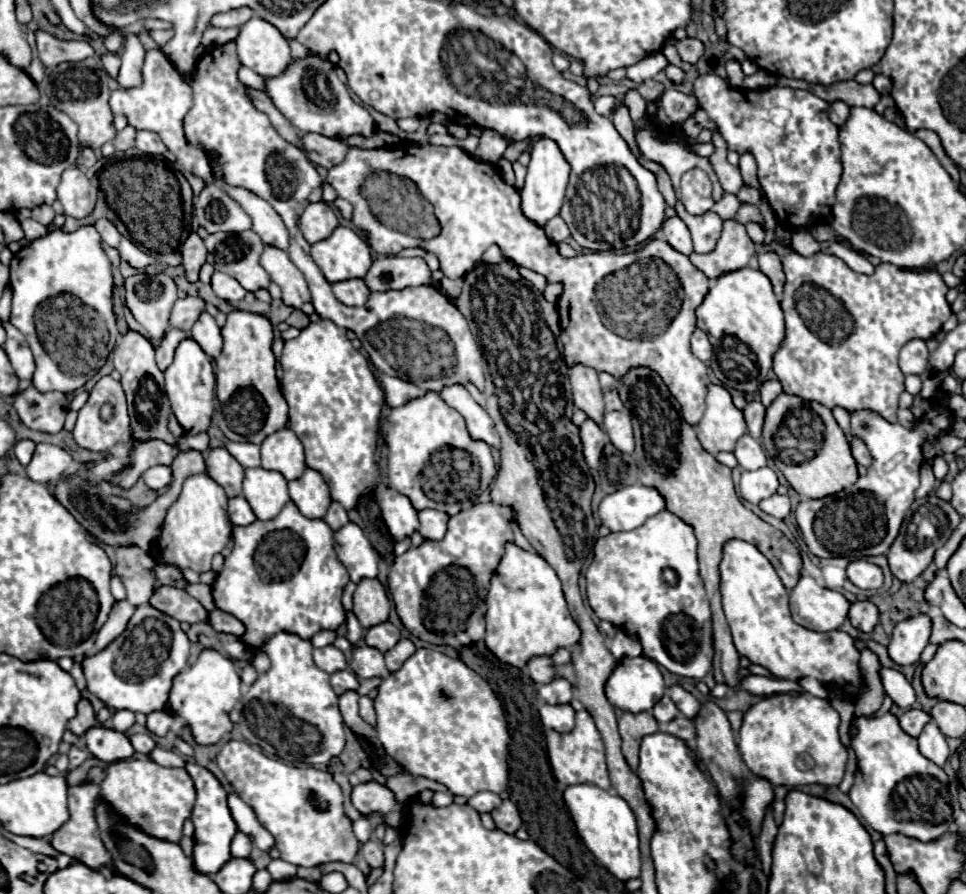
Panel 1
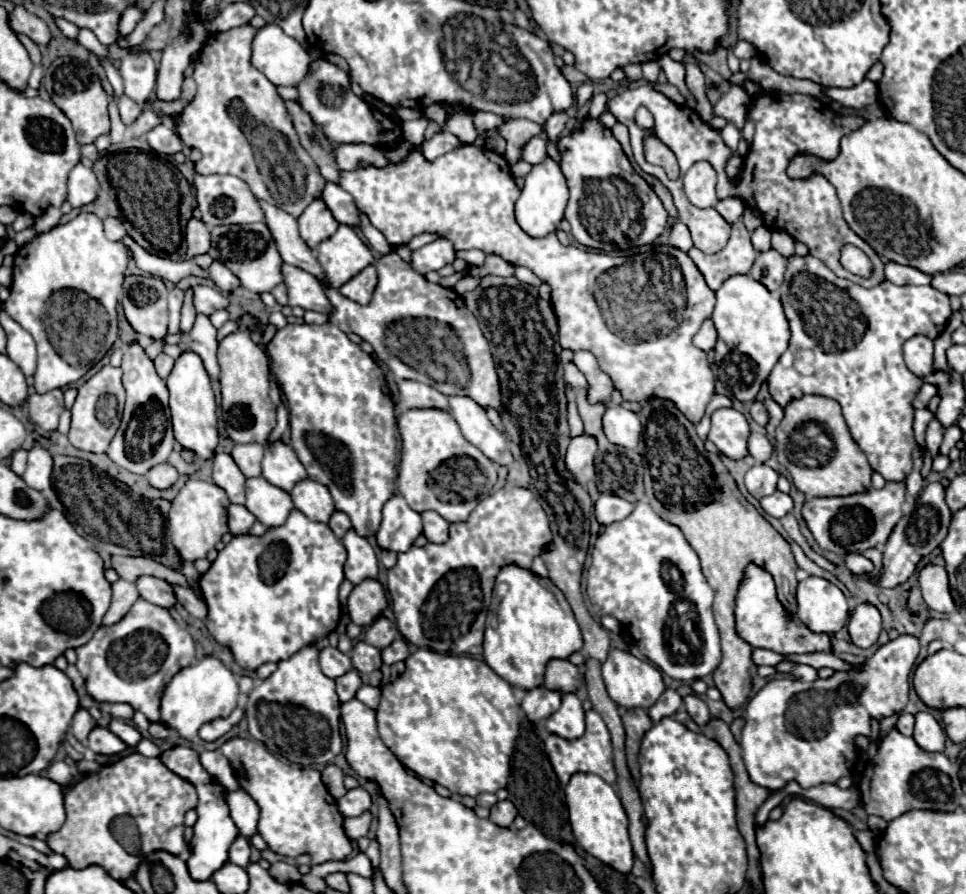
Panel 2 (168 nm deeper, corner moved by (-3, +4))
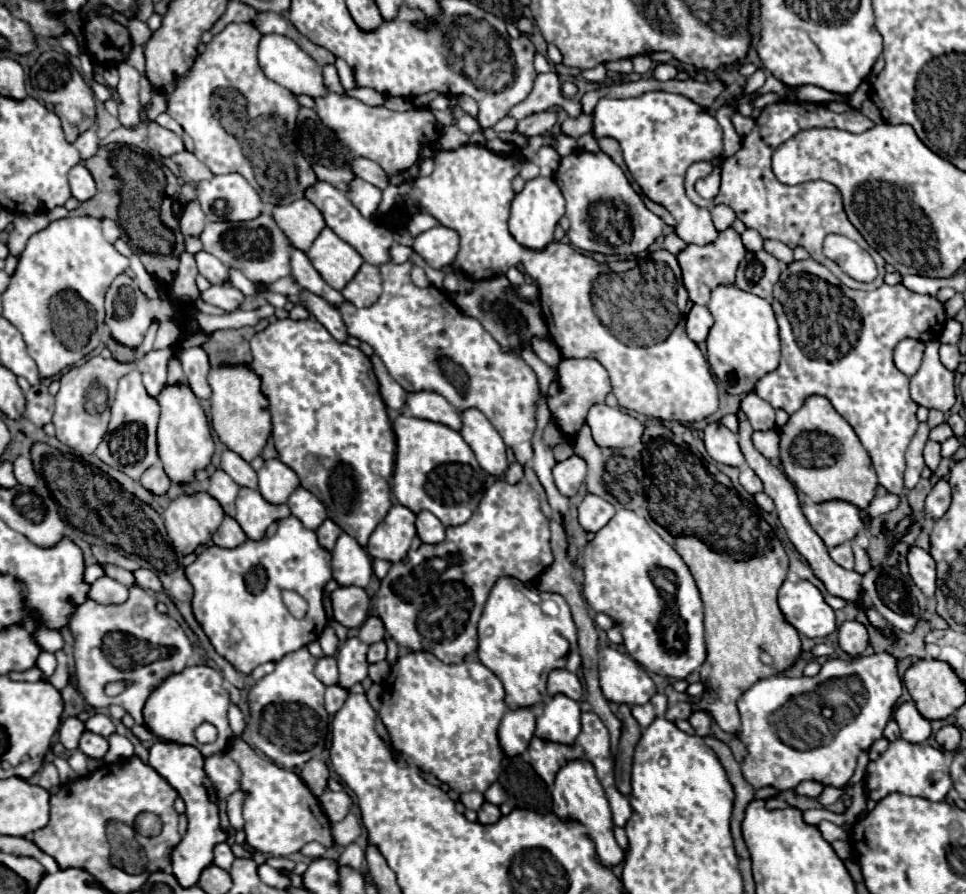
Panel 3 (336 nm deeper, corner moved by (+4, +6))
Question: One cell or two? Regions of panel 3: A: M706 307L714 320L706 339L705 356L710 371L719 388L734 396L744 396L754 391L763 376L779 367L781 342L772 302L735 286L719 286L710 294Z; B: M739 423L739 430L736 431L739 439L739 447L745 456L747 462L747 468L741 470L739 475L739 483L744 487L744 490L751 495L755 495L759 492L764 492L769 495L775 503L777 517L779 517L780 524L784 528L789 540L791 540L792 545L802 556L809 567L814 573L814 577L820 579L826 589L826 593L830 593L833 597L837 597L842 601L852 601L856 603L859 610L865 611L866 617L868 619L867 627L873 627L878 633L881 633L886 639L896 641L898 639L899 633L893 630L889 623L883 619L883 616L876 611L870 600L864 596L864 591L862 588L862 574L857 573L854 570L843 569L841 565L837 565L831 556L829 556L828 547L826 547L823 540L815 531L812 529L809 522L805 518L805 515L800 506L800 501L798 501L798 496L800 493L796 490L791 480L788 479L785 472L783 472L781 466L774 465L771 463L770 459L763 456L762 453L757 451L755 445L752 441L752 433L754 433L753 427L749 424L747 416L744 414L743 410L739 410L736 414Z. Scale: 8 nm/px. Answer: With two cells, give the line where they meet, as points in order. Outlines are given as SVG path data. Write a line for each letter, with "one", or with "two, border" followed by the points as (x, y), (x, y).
A: one
B: two, border (748, 467), (758, 476), (764, 491)

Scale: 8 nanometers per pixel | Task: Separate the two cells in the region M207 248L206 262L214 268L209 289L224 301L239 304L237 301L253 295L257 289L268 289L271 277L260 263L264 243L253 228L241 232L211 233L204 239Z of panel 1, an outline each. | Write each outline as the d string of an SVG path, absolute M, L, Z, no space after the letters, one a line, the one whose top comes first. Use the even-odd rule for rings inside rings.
M253 228L241 232L218 232L211 233L204 239L207 248L206 262L213 266L214 270L225 273L236 279L241 287L253 295L257 289L268 289L271 285L271 277L265 272L260 263L264 243Z
M214 270L208 287L217 297L235 304L239 304L237 302L239 299L243 299L243 297L248 297L249 295L236 279L217 270Z

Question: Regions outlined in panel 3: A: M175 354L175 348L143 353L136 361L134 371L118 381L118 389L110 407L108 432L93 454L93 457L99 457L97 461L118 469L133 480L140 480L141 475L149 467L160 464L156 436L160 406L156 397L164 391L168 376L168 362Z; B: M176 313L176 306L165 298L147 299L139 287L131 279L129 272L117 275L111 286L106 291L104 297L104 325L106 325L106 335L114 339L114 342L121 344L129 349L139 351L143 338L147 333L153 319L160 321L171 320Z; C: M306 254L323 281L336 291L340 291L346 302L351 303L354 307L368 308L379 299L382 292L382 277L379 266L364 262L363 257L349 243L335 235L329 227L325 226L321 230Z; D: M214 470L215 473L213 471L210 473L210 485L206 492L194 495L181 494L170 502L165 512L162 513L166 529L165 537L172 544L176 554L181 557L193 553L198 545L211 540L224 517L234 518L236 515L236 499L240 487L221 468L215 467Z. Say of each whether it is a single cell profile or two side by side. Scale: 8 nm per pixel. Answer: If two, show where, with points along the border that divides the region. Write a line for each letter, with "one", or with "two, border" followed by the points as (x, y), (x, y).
A: two, border (134, 370), (140, 374), (146, 392), (155, 398)
B: one
C: two, border (363, 261), (352, 277), (340, 292)
D: two, border (205, 492), (218, 502), (226, 515)

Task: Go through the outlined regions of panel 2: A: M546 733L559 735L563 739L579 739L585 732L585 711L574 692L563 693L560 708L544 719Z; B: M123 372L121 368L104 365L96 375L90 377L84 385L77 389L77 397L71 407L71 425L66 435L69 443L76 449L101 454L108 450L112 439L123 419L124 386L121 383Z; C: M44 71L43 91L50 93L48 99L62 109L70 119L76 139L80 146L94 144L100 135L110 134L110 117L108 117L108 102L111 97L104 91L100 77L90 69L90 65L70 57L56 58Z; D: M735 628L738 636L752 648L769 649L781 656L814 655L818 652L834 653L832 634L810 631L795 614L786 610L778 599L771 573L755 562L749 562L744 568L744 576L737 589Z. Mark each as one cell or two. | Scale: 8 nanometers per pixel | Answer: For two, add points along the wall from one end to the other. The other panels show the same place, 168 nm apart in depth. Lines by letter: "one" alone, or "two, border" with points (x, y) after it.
A: one
B: one
C: one
D: one

